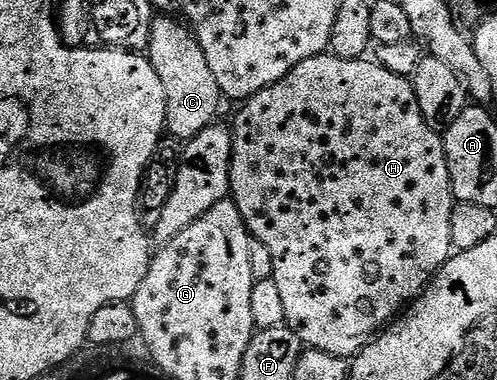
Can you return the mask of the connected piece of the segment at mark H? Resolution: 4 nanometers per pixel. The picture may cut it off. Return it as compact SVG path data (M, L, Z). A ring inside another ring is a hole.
M332 54L312 56L299 62L299 66L292 68L284 80L249 97L242 108L245 109L237 116L237 126L231 130L233 165L229 191L231 199L243 214L245 225L249 227L249 235L271 250L272 279L275 286L279 286L279 295L283 297L285 324L295 334L299 334L305 348L352 358L363 351L402 309L412 304L428 288L429 281L454 255L451 214L455 197L442 133L423 118L412 79L395 74L369 58L344 60Z

